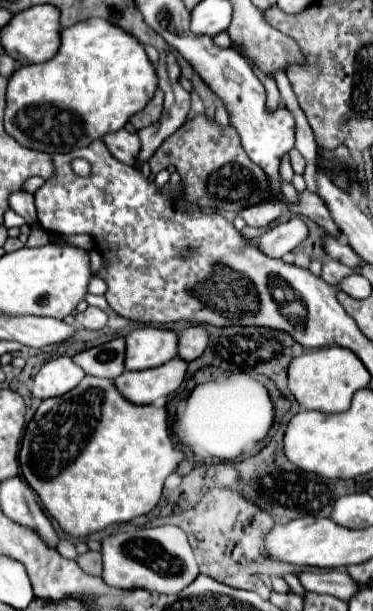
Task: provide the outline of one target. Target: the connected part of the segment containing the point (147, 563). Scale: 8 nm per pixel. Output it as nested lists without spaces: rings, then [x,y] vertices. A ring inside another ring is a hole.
[[[176,525],[122,531],[104,537],[100,545],[104,561],[102,579],[112,587],[122,587],[122,589],[146,587],[158,593],[174,593],[182,591],[198,577],[198,565],[194,561],[192,547],[186,539],[186,533]]]

